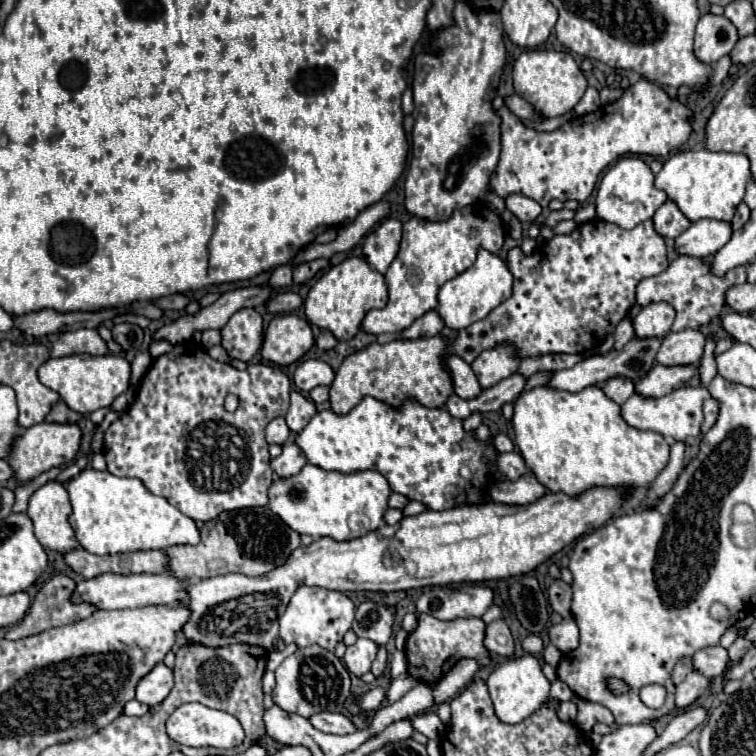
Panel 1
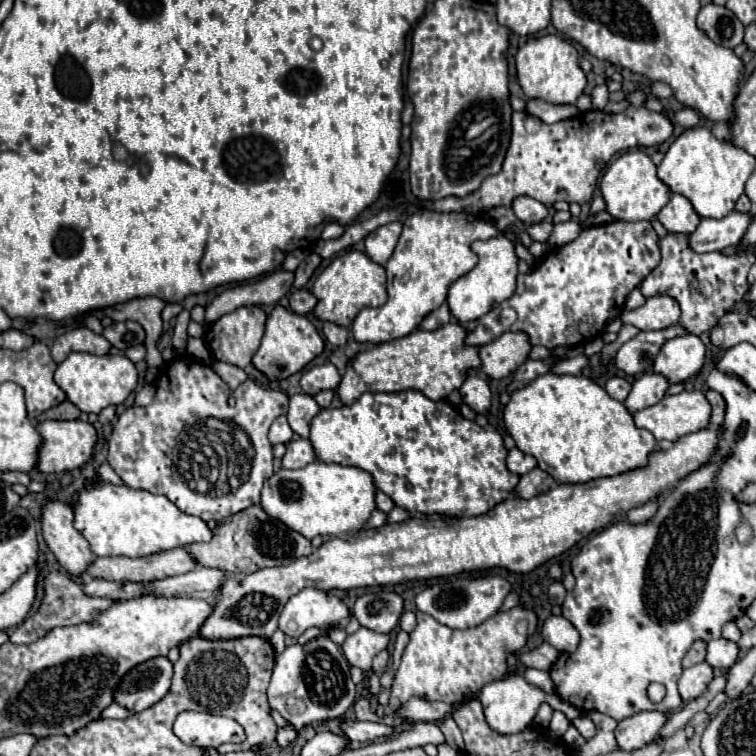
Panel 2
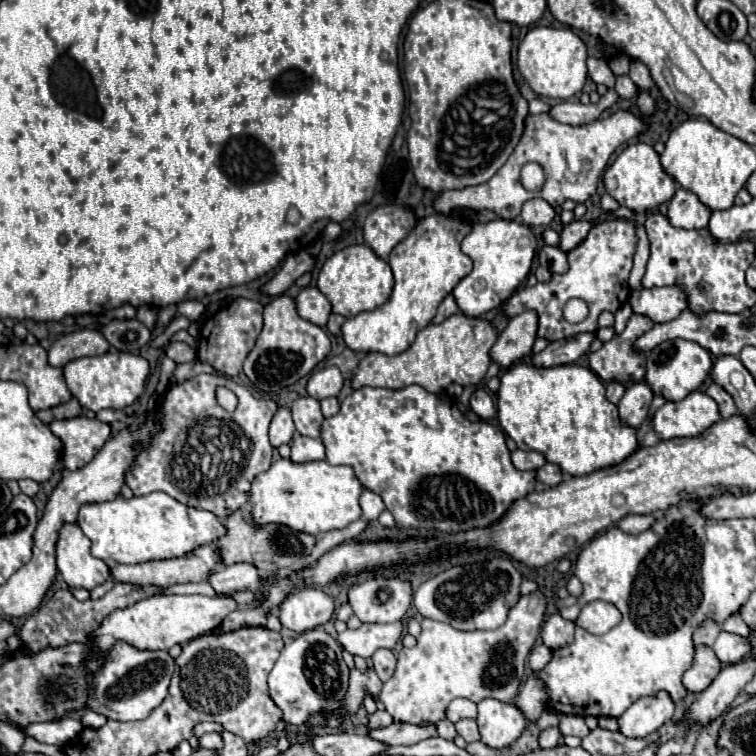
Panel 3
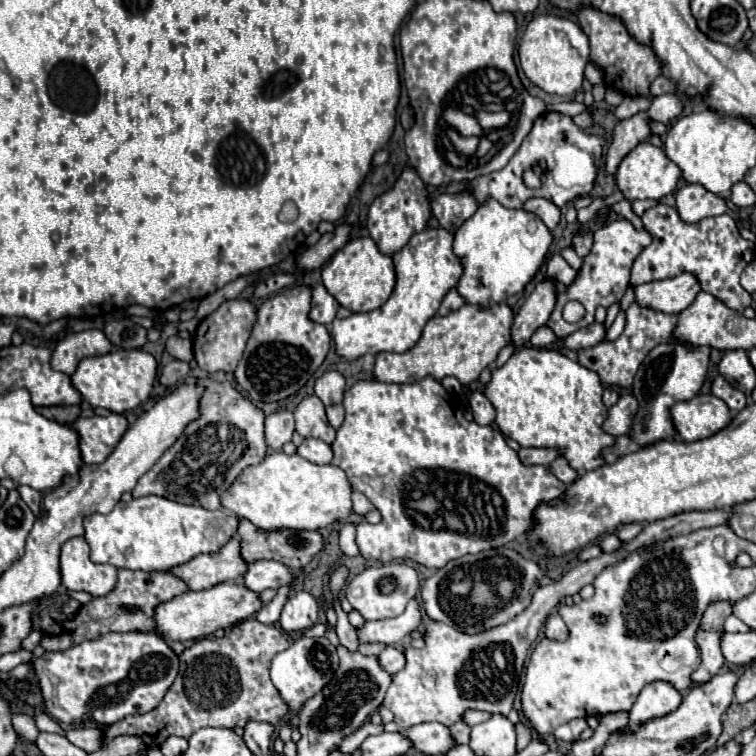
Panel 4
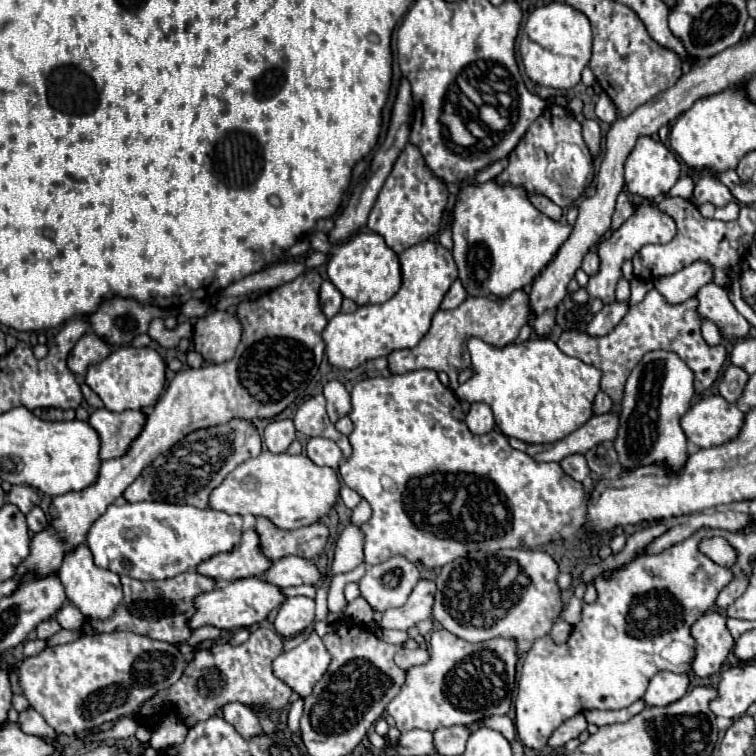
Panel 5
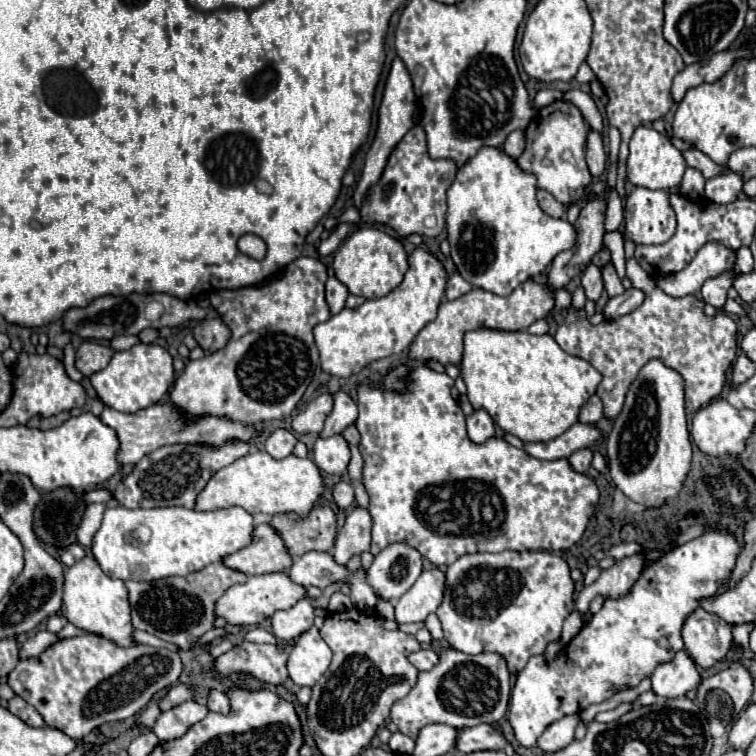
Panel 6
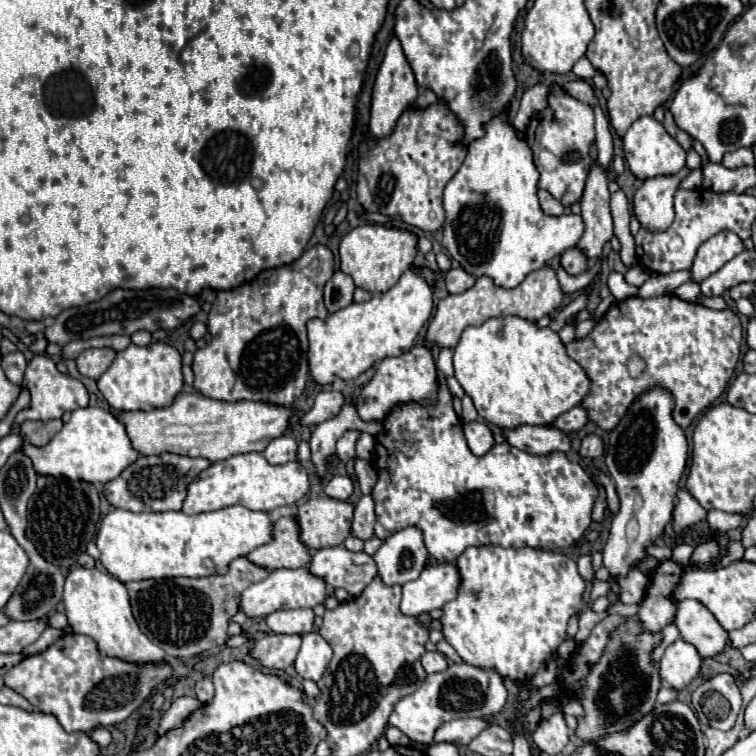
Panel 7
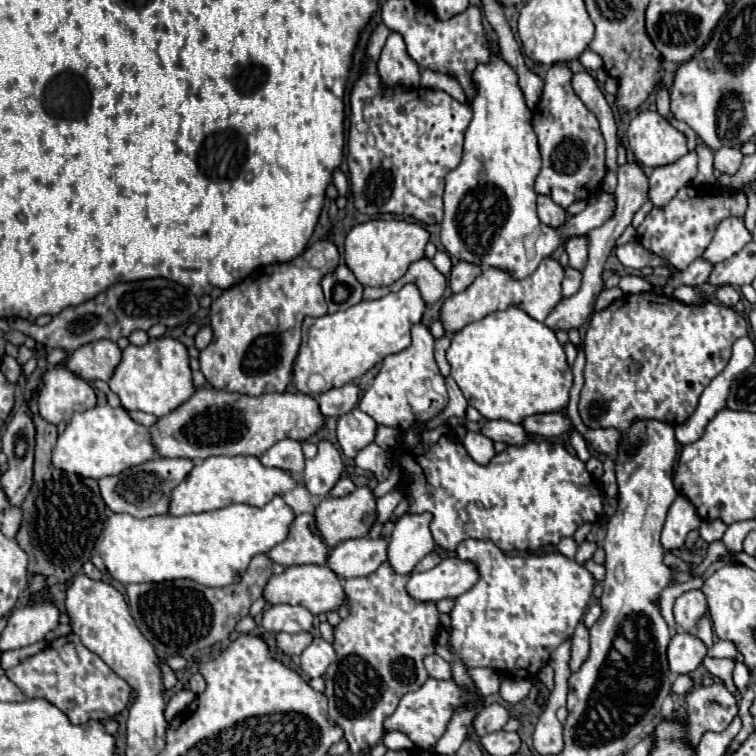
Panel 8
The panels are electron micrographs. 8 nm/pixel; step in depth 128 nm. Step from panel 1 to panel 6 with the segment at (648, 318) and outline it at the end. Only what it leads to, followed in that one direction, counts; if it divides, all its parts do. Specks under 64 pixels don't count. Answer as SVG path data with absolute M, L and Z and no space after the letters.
M708 242L706 246L702 246L702 250L698 250L694 260L684 270L680 270L678 274L658 278L658 286L674 298L698 294L698 290L708 278L716 278L724 270L730 270L734 262L736 262L734 250L722 246L720 242Z

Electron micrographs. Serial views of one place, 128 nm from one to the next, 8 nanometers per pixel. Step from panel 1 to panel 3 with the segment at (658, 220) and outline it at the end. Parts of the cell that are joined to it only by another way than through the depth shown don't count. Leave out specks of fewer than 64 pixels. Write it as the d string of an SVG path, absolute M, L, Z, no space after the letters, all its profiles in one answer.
M678 188L670 206L668 206L668 220L676 228L686 228L686 230L700 230L708 226L712 210L708 206L702 206L700 198L684 188Z

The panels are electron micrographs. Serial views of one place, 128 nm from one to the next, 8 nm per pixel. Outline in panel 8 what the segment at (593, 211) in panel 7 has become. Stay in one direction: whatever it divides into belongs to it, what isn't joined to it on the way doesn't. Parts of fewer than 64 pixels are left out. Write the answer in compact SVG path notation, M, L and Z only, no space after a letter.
M576 236L566 244L566 252L570 256L570 266L576 270L584 270L586 266L586 256L588 256L588 242L586 236Z

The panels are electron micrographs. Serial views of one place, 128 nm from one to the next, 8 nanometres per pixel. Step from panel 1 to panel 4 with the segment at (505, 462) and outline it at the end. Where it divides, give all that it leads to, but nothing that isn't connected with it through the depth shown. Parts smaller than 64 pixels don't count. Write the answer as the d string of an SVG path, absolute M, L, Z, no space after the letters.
M520 448L518 456L524 464L550 466L550 462L554 462L560 456L560 450L554 450L554 448Z

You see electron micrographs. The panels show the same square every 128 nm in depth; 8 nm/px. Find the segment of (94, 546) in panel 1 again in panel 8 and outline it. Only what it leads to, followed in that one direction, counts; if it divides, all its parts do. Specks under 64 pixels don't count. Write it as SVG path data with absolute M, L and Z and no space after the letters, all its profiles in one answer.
M274 496L264 508L248 506L248 504L230 504L220 510L188 514L188 516L150 516L150 518L134 518L130 514L112 514L96 542L96 550L104 560L108 572L114 580L122 584L136 584L136 582L166 582L188 578L204 586L222 588L238 582L240 574L246 572L250 560L256 554L266 554L276 544L288 538L290 524L294 522L294 510L284 502L282 496Z

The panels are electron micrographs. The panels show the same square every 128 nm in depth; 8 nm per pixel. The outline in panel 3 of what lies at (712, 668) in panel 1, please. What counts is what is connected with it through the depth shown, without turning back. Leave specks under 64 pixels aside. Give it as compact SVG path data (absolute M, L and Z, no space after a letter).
M724 630L720 632L720 636L716 638L712 648L714 648L714 652L716 652L716 656L722 664L740 662L752 650L748 638L738 636L738 634L730 634L730 632L724 632Z

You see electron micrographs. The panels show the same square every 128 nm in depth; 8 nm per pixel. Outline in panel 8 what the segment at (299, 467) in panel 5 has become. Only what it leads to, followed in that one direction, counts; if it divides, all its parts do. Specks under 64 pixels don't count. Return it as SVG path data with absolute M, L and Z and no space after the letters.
M210 456L190 470L190 474L170 492L170 516L198 514L224 508L228 504L250 504L262 508L274 494L284 494L294 488L290 472L280 468L266 468L256 456Z

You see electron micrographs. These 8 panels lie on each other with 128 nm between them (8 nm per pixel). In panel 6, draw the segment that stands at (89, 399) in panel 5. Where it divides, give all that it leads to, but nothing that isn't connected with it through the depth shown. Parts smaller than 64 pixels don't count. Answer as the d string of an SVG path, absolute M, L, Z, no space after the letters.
M68 344L63 349L64 359L63 363L66 369L68 376L77 382L81 382L84 378L84 375L77 370L75 367L76 351L71 344Z

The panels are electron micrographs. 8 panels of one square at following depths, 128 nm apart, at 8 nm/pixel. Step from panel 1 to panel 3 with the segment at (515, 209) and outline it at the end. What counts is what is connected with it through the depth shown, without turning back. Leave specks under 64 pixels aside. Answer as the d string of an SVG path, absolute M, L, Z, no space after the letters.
M532 198L522 206L522 220L530 226L548 226L556 216L556 210L542 198Z

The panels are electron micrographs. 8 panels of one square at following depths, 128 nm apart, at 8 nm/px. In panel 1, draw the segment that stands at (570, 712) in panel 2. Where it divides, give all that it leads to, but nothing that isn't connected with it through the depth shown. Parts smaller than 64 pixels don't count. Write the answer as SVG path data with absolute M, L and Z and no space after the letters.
M530 654L498 664L490 674L490 678L486 680L486 686L492 698L496 716L500 718L500 722L506 722L506 724L518 724L530 714L534 714L534 710L538 710L542 702L548 700L548 692L550 692L550 682L542 674L538 660Z

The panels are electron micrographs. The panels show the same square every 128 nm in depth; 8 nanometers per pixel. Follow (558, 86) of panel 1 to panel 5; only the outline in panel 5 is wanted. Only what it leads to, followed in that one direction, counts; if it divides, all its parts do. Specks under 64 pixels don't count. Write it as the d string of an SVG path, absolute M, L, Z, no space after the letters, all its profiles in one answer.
M550 2L536 8L524 26L520 56L530 80L542 86L560 90L574 88L580 82L582 70L588 66L592 54L592 32L588 18L564 2Z

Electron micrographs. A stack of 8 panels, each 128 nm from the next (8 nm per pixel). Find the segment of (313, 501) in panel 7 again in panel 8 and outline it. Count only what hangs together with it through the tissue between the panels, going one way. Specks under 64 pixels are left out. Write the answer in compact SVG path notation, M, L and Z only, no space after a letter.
M368 486L356 488L344 498L324 498L316 508L316 528L330 548L338 542L366 536L374 522L376 496Z

